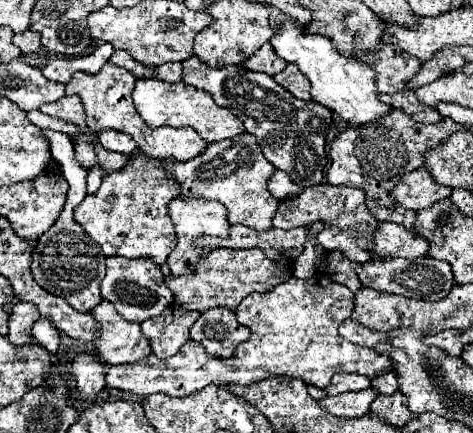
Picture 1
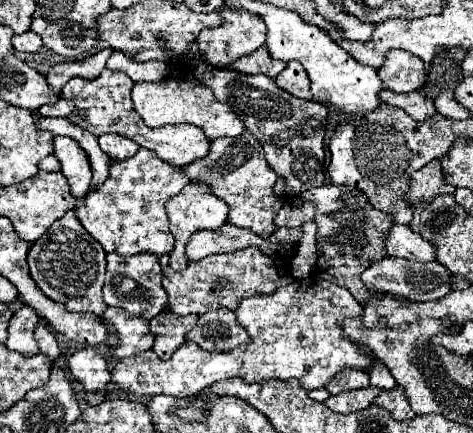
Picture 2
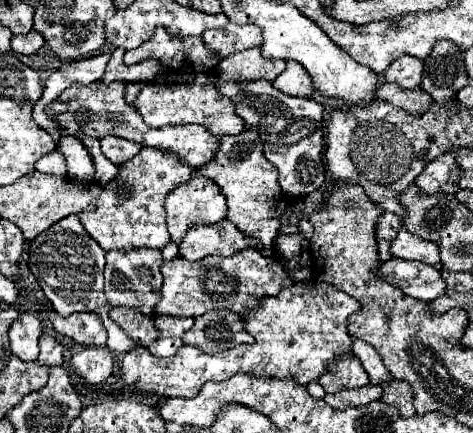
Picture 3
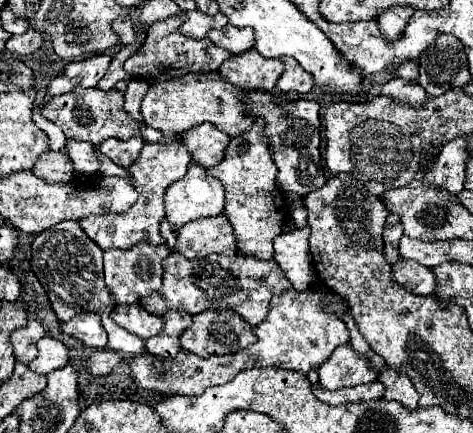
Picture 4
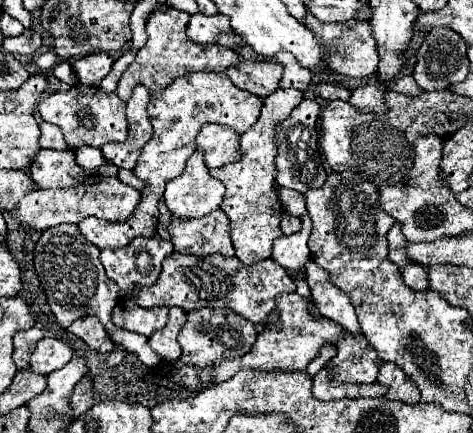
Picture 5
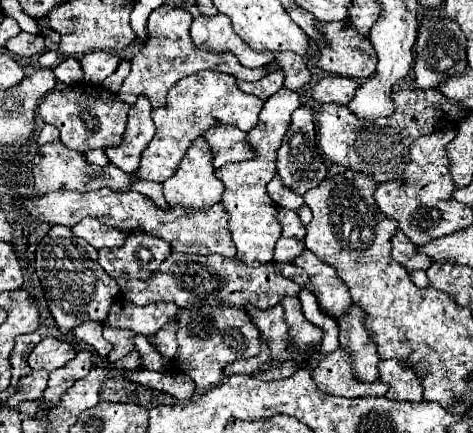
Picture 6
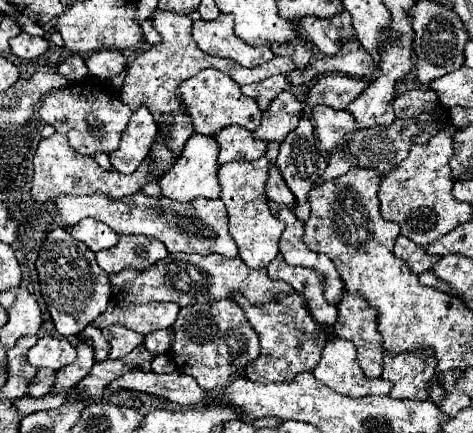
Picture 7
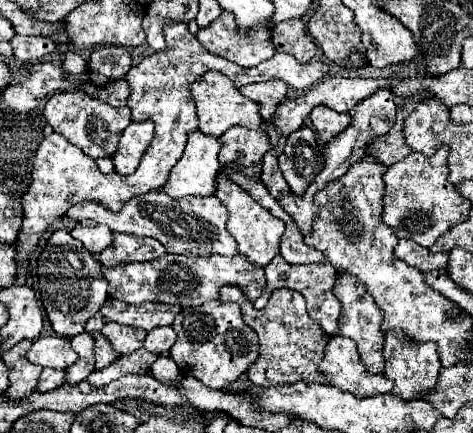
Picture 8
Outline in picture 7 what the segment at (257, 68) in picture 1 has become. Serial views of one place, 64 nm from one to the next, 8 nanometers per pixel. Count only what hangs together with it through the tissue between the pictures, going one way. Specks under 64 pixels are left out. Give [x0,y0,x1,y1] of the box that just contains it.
[242,76,290,112]

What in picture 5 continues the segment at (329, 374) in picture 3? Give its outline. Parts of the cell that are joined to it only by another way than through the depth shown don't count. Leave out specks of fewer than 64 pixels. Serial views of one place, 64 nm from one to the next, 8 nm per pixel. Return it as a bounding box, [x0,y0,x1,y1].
[326,332,378,382]

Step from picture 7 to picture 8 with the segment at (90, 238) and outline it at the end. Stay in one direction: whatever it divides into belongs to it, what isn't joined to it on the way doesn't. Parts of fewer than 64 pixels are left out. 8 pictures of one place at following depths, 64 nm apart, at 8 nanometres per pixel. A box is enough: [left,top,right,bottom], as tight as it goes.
[70,224,112,254]

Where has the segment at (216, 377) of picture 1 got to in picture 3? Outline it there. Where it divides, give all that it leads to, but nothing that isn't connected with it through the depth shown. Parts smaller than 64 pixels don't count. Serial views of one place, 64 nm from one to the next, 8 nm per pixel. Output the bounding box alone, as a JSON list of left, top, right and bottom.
[122,280,358,398]

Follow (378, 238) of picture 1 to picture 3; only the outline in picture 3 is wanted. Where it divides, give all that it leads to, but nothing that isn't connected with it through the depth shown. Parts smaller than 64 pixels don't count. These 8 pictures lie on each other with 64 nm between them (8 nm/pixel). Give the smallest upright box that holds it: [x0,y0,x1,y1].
[390,228,440,266]

